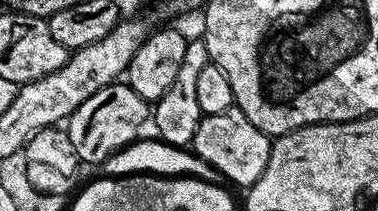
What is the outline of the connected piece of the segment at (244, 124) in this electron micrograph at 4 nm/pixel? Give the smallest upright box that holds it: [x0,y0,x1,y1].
[193,107,271,189]

